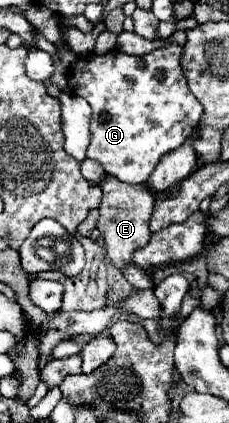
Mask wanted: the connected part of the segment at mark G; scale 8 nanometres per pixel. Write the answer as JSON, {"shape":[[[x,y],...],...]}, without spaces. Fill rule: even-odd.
{"shape":[[[168,43],[162,49],[154,49],[138,57],[130,57],[118,49],[112,49],[104,55],[82,55],[68,69],[68,87],[76,95],[84,97],[92,107],[92,143],[88,147],[88,159],[98,161],[104,171],[116,177],[118,181],[130,185],[146,183],[160,157],[178,149],[196,127],[196,121],[200,121],[204,109],[186,85],[186,77],[180,67],[182,53],[184,49],[176,43]]]}

